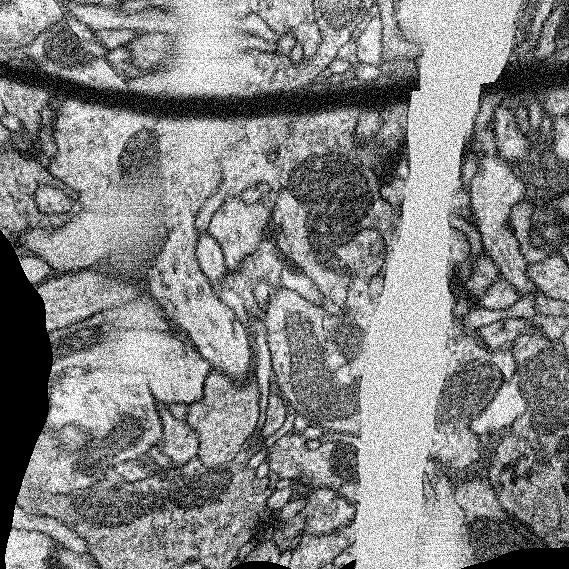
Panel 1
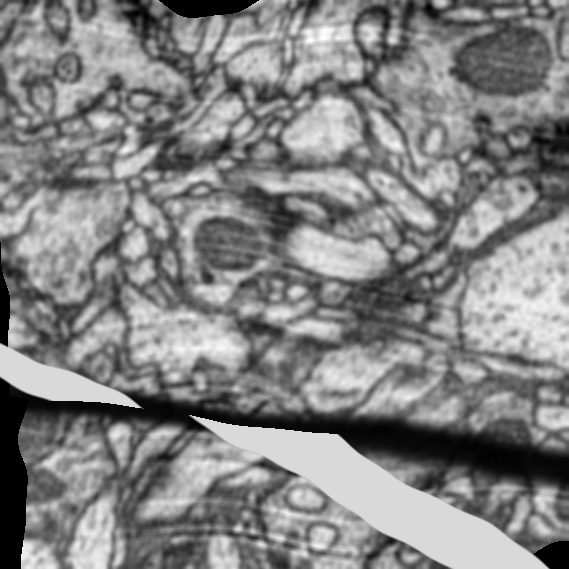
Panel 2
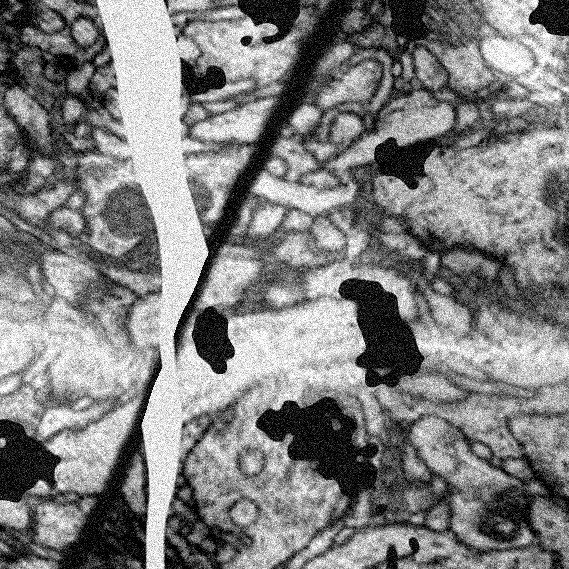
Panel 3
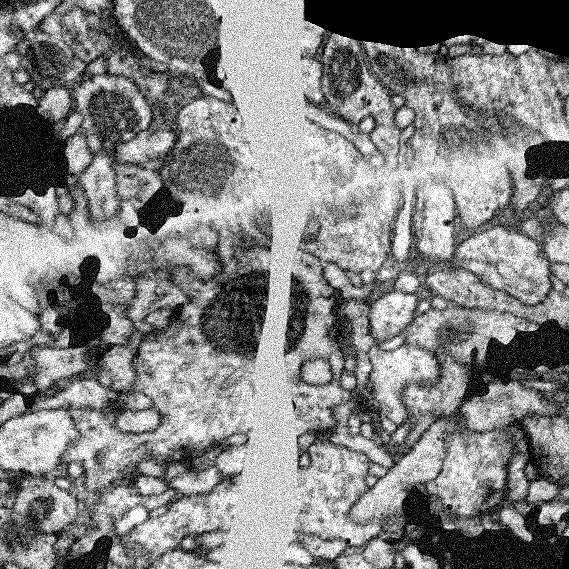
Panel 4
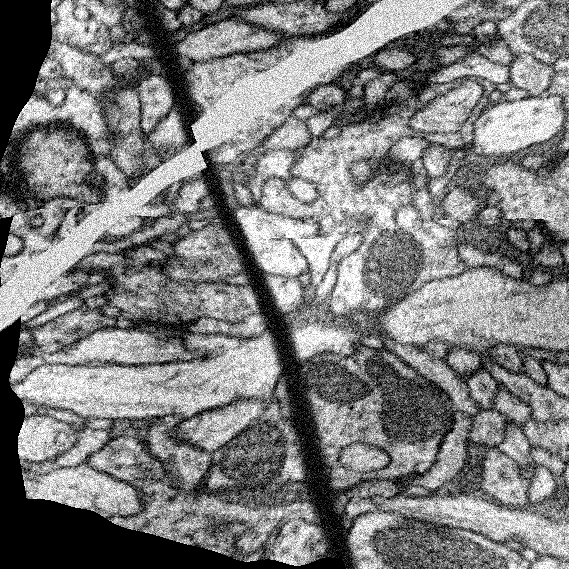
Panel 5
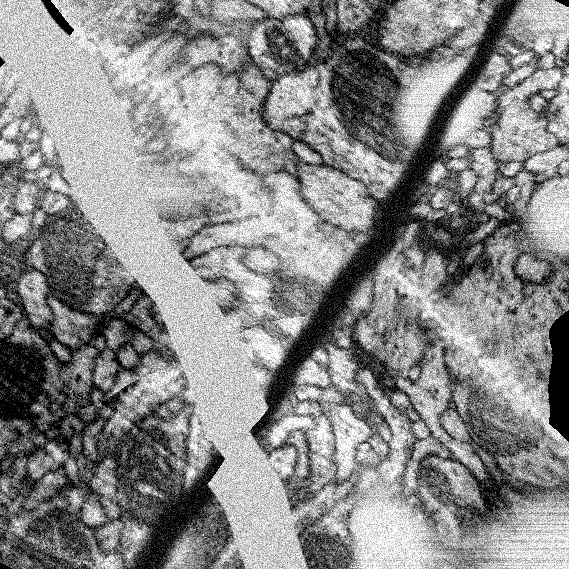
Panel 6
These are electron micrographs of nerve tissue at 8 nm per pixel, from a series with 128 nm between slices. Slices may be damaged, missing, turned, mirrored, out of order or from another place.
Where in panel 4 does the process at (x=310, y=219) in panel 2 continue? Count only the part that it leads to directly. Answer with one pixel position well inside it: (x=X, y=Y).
(x=188, y=482)

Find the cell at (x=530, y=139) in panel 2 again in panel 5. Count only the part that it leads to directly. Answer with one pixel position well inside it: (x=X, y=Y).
(x=531, y=76)

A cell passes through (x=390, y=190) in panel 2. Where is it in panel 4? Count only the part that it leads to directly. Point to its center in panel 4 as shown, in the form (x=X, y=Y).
(x=116, y=375)

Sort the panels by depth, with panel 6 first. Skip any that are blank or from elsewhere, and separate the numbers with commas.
6, 1, 4, 5, 3, 2

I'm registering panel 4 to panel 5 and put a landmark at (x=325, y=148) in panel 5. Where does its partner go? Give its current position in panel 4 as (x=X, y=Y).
(x=236, y=431)

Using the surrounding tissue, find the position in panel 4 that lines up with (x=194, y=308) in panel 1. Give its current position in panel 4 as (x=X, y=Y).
(x=459, y=302)

